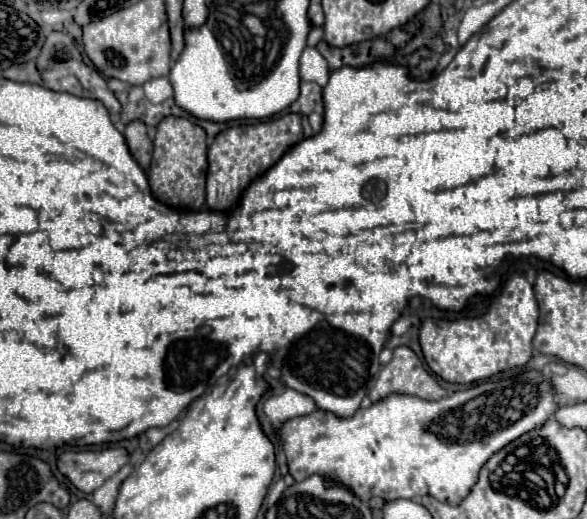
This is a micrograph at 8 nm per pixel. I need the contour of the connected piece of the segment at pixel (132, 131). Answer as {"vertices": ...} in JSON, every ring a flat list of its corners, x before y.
{"vertices":[[130,122,126,126,126,132,124,132,124,138,126,138,126,144,134,156,134,160,142,166,144,172,148,172,150,168,150,160,152,160,152,142,146,134,146,124,144,122]]}

